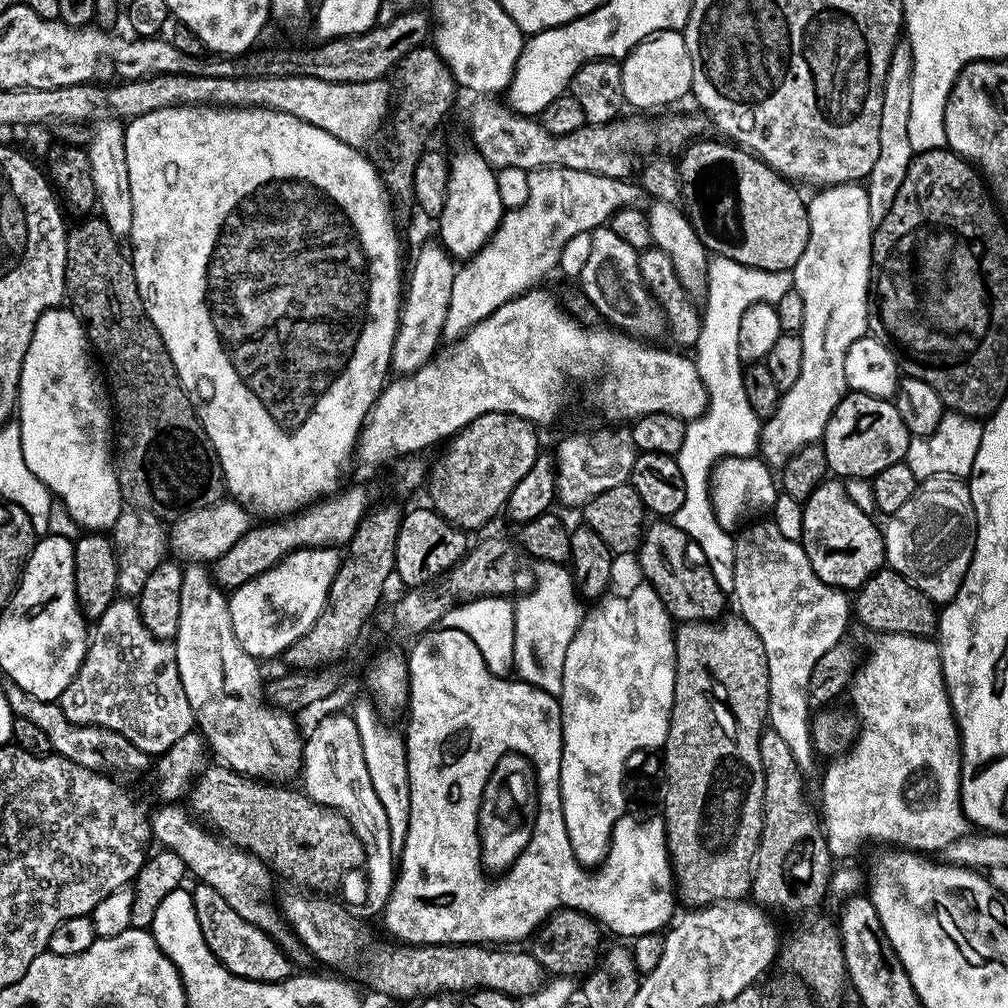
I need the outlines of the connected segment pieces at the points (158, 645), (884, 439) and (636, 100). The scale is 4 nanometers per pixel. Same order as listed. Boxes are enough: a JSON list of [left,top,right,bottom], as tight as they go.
[[58,598,194,754],[822,391,909,478],[620,31,694,108]]

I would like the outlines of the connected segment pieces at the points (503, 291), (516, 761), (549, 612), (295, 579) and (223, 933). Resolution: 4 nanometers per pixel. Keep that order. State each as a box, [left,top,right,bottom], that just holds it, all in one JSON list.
[[444,168,642,338],[480,752,540,873],[512,562,582,697],[228,548,341,658],[195,894,294,984]]

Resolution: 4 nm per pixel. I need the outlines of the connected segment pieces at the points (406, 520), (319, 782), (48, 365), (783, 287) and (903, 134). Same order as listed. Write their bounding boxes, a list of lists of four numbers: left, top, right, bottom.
[[395,506,470,590],[302,712,397,913],[18,306,122,533],[674,254,793,594],[866,42,913,226]]

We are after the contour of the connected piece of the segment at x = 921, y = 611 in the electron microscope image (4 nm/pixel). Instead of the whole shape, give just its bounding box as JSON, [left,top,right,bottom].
[852,568,939,638]

